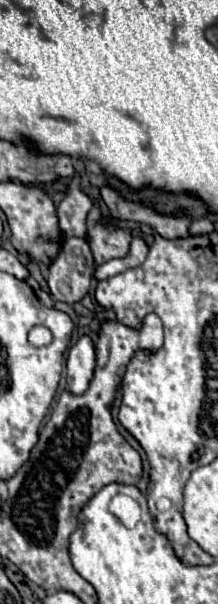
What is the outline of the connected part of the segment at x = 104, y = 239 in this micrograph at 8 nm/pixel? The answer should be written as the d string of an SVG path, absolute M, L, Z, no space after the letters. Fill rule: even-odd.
M95 204L87 218L87 228L89 228L87 242L91 246L95 262L103 264L111 258L123 258L123 254L129 252L131 234L119 230L117 226L101 226L99 220L101 220L101 210L99 204Z

